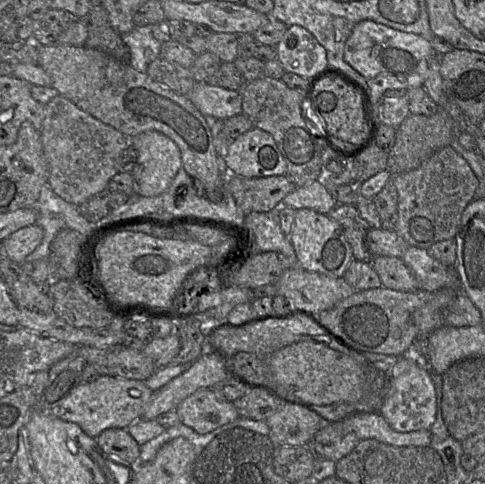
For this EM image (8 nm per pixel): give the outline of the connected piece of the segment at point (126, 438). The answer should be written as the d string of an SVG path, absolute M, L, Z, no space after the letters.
M107 429L95 440L99 448L108 456L117 456L128 463L140 462L140 445L127 429Z

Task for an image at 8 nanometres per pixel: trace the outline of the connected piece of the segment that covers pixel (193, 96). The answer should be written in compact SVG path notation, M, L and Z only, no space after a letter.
M196 83L188 98L203 116L225 120L242 114L240 93L215 83Z

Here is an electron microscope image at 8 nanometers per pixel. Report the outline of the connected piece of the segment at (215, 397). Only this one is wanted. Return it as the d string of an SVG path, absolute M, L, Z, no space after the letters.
M202 388L184 399L176 408L180 421L198 434L207 434L240 417L234 404L211 388Z

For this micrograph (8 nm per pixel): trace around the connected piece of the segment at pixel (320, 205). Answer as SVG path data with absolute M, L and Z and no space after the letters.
M322 179L302 187L296 187L283 200L282 206L294 210L311 209L320 214L328 213L337 205Z

